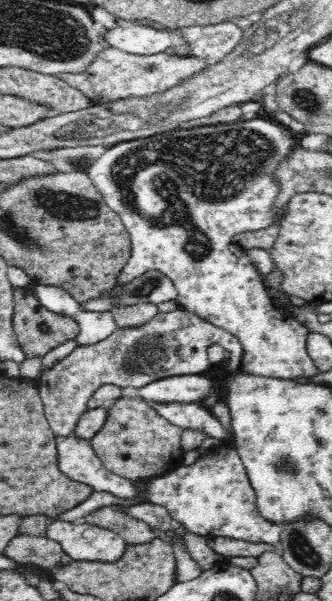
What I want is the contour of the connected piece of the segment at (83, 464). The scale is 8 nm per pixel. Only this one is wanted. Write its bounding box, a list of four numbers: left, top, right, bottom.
[57,436,133,497]

